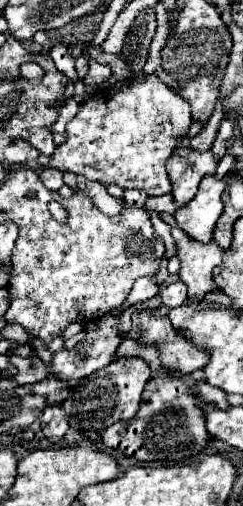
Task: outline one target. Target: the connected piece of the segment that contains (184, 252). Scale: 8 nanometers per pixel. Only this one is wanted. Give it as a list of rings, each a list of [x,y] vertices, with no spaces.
[[[177,226],[171,228],[171,236],[175,238],[177,258],[181,260],[179,278],[189,286],[189,302],[201,302],[215,290],[213,268],[221,264],[223,252],[213,240],[209,244],[193,242]]]

